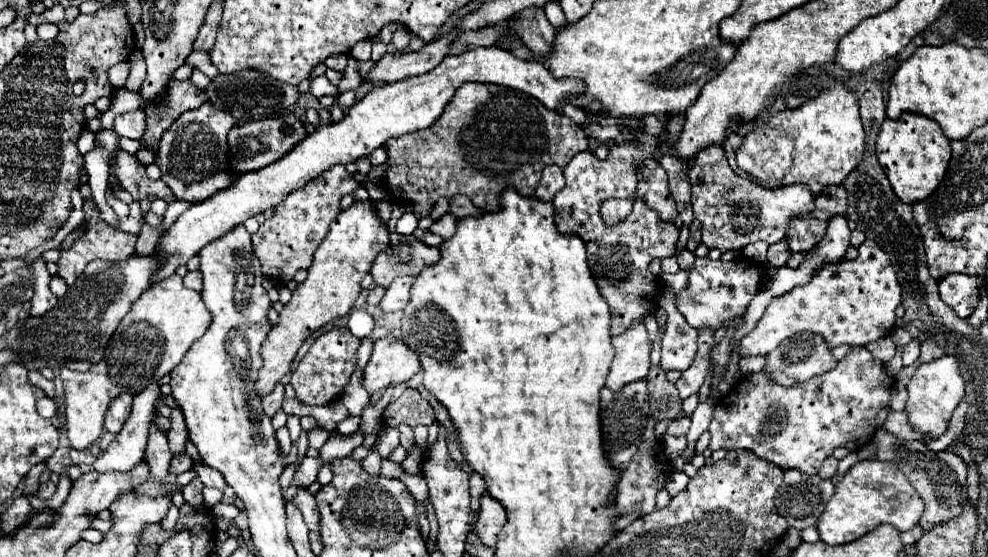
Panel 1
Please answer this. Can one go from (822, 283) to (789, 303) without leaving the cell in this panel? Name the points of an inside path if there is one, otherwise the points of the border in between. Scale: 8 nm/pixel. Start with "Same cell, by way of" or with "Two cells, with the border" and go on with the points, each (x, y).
Same cell, by way of (796, 298)

